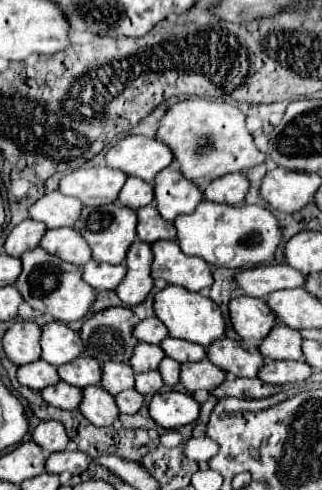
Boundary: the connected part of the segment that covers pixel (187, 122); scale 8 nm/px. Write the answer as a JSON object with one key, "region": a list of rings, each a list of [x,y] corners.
{"region":[[[199,98],[177,102],[163,116],[157,138],[173,150],[183,176],[199,184],[201,188],[207,188],[207,184],[211,184],[211,180],[217,180],[219,176],[243,172],[267,158],[255,148],[253,136],[245,126],[243,112],[227,102],[209,102]]]}

